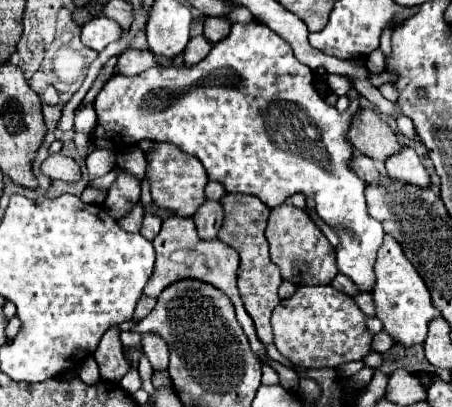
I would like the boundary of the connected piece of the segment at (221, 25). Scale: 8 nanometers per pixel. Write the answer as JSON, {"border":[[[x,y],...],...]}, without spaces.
{"border":[[[211,16],[205,20],[205,36],[211,40],[211,42],[219,42],[223,36],[227,36],[231,30],[231,24],[225,20],[225,18],[217,18],[217,16]]]}

